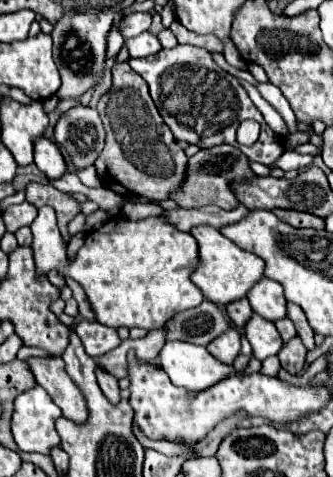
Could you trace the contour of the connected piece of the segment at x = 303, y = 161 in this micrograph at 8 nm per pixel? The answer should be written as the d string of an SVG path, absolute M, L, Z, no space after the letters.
M285 151L281 155L281 159L277 159L273 165L269 165L269 169L283 169L283 171L291 171L291 169L303 169L303 167L309 167L313 161L311 155L301 155L297 151Z

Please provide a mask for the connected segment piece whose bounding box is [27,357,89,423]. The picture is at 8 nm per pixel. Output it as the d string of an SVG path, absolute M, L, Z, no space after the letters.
M61 357L51 359L27 359L31 365L31 371L37 379L37 385L41 385L57 403L65 419L71 419L73 423L85 423L89 417L89 409L85 403L83 393L73 383L73 379L65 371L65 363Z

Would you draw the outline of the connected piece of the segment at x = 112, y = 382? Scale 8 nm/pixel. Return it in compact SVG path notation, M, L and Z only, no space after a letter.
M97 371L97 381L99 381L99 387L101 387L103 395L107 397L107 401L113 403L113 405L117 405L121 401L117 379L113 379L111 375L105 375L105 371Z

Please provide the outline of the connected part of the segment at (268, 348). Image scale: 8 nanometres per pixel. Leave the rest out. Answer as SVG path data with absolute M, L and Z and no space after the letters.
M253 313L245 323L245 337L253 347L253 357L257 357L259 361L277 355L277 351L283 347L277 327L257 313Z

